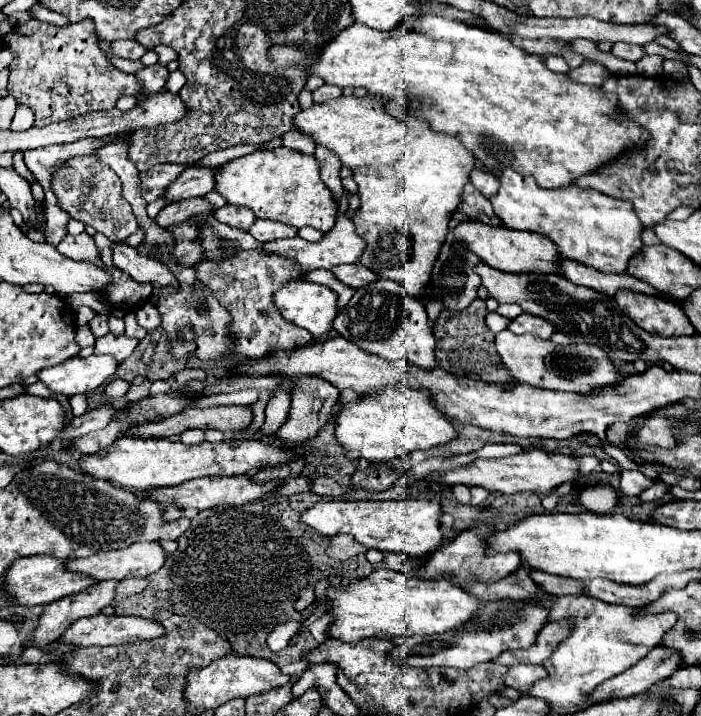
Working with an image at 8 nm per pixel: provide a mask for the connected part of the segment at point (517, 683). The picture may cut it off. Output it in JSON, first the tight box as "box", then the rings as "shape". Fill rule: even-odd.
{"box":[503,665,547,695],"shape":[[[511,665],[509,671],[505,673],[503,681],[505,681],[505,685],[509,685],[517,691],[521,689],[527,695],[531,689],[531,683],[535,683],[535,679],[541,679],[543,675],[547,675],[547,673],[543,671],[541,665]]]}

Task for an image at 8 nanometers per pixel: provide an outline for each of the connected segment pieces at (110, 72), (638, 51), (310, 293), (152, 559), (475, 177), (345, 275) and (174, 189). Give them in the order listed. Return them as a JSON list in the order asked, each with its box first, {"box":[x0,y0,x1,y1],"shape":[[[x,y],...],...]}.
[{"box":[3,19,141,127],"shape":[[[31,19],[5,33],[3,41],[5,47],[15,53],[15,59],[9,65],[9,91],[17,103],[27,105],[35,113],[35,127],[45,127],[49,123],[59,123],[65,119],[87,115],[91,111],[113,109],[119,95],[137,95],[141,89],[141,83],[135,75],[127,75],[111,65],[111,61],[99,47],[99,37],[91,19],[83,19],[81,23],[69,23],[63,27]]]},{"box":[611,43,645,61],"shape":[[[615,43],[613,47],[611,47],[611,53],[615,55],[615,57],[621,57],[621,59],[627,59],[627,61],[639,61],[645,53],[643,53],[643,47],[635,47],[635,45],[631,45],[631,43]]]},{"box":[273,279,337,337],"shape":[[[291,279],[275,291],[273,303],[285,319],[311,331],[313,337],[327,333],[337,315],[337,293],[305,279]]]},{"box":[65,541,165,579],"shape":[[[145,541],[133,543],[125,549],[103,551],[85,559],[67,559],[65,567],[73,573],[83,573],[91,579],[127,579],[127,577],[147,577],[163,565],[165,553],[159,543]]]},{"box":[471,169,499,197],"shape":[[[473,169],[471,171],[471,183],[475,185],[477,191],[481,191],[485,197],[495,195],[495,191],[499,189],[499,177],[495,177],[489,171],[481,171],[481,169]]]},{"box":[331,263,377,289],"shape":[[[353,263],[353,265],[337,265],[331,269],[331,273],[341,281],[345,283],[347,287],[353,287],[353,289],[359,289],[371,281],[377,279],[377,275],[373,271],[369,271],[367,267],[363,267],[361,263]]]},{"box":[163,167,215,201],"shape":[[[187,167],[165,191],[163,199],[167,201],[183,201],[183,199],[193,199],[193,197],[203,197],[209,193],[215,183],[213,183],[213,171],[215,169],[195,169]]]}]

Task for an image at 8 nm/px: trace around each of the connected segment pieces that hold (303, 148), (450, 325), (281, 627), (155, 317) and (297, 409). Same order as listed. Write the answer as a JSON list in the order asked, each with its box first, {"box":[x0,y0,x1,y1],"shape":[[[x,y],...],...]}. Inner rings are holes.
[{"box":[283,129,315,155],"shape":[[[291,129],[283,139],[283,145],[289,147],[289,149],[295,149],[295,151],[301,151],[301,153],[307,153],[307,155],[313,155],[315,153],[315,143],[309,135],[297,131],[297,129]]]},{"box":[433,299,513,383],"shape":[[[475,299],[475,303],[471,303],[471,307],[467,307],[467,311],[463,311],[463,315],[457,315],[457,321],[445,319],[445,317],[451,317],[451,315],[441,315],[441,319],[433,327],[433,335],[437,339],[435,357],[437,357],[439,365],[445,367],[445,369],[461,367],[461,369],[455,371],[457,375],[465,375],[465,377],[471,377],[471,379],[475,379],[473,375],[476,375],[477,379],[481,379],[485,383],[513,383],[511,377],[507,375],[507,371],[503,371],[499,357],[495,355],[495,345],[493,345],[495,335],[487,329],[485,315],[487,315],[487,307],[485,307],[483,299]],[[469,355],[475,355],[473,363],[469,361]]]},{"box":[267,621,301,652],"shape":[[[289,621],[279,624],[267,637],[267,645],[273,652],[278,652],[288,646],[291,638],[299,630],[301,624]]]},{"box":[135,303,161,331],"shape":[[[145,303],[143,307],[139,307],[135,315],[137,315],[137,323],[139,323],[143,329],[147,329],[147,331],[157,329],[159,323],[161,323],[159,313],[157,313],[155,305],[151,305],[151,303]]]},{"box":[277,375,339,447],"shape":[[[303,375],[301,379],[295,379],[295,387],[291,391],[289,417],[277,431],[277,435],[283,439],[283,445],[297,447],[299,441],[313,437],[325,425],[325,421],[331,419],[331,407],[337,403],[337,399],[339,399],[339,389],[317,375]]]}]

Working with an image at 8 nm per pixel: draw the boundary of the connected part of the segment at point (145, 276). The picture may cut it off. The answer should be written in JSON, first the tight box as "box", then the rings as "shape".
{"box":[113,243,175,303],"shape":[[[113,243],[113,265],[125,273],[129,273],[139,283],[153,283],[153,295],[151,301],[157,303],[157,291],[165,285],[175,285],[171,271],[167,267],[159,265],[157,259],[141,255],[135,247],[129,247],[125,243]]]}

